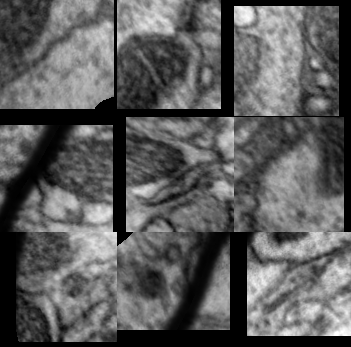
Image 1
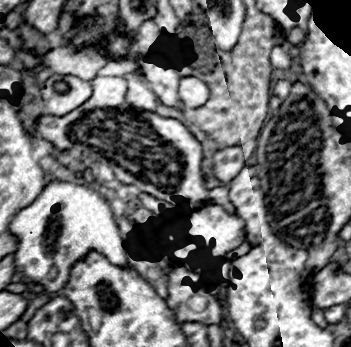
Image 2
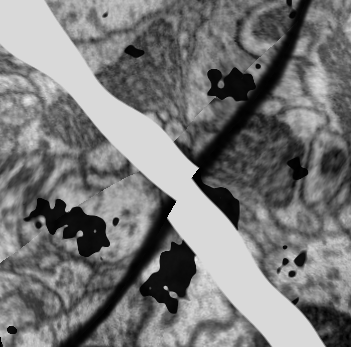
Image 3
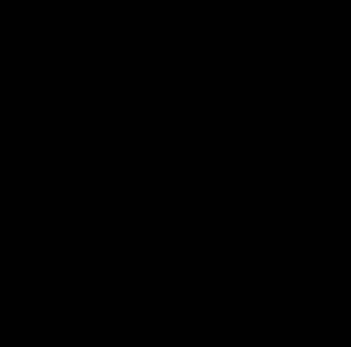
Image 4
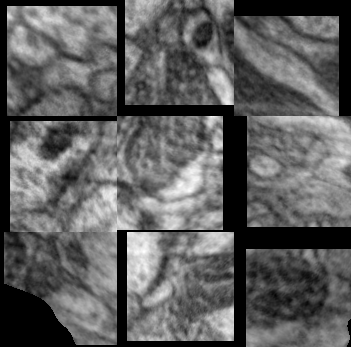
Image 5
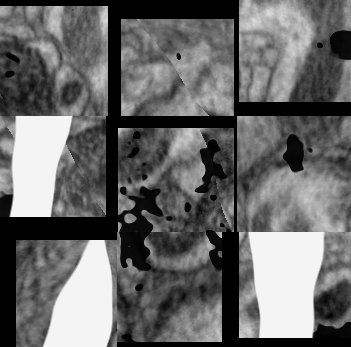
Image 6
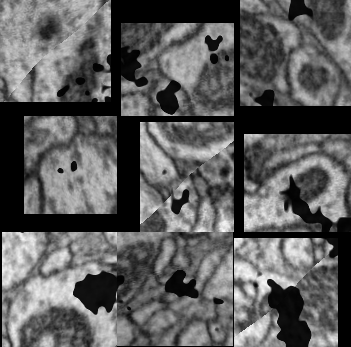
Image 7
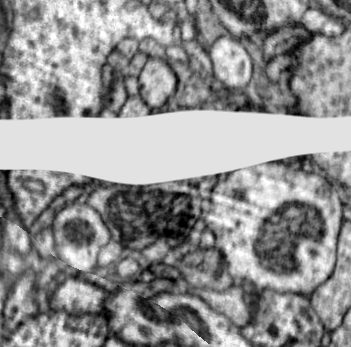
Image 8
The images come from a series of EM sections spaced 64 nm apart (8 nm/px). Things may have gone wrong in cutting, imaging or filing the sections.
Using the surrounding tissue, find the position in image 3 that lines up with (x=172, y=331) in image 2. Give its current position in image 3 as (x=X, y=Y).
(x=65, y=313)

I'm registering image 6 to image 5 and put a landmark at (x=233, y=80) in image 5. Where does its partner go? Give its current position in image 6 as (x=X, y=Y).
(x=58, y=46)

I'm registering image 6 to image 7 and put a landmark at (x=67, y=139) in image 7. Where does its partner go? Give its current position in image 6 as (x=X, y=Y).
(x=173, y=87)

